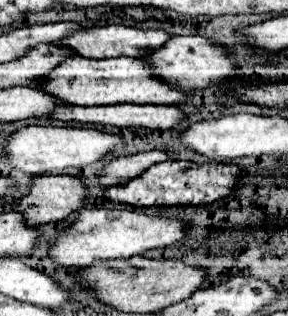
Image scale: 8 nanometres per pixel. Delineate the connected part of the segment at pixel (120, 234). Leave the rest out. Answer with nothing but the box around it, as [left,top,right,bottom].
[48,209,188,269]

